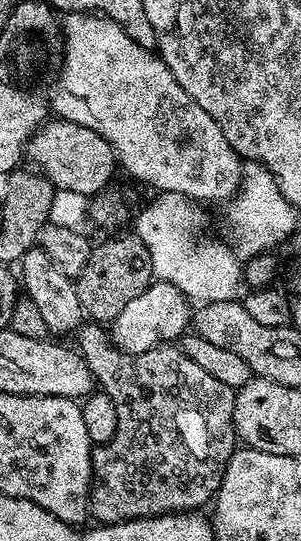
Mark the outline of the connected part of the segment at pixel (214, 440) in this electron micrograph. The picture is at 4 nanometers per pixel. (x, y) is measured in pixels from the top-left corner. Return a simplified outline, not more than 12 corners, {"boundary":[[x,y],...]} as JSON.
{"boundary":[[73,337],[117,407],[91,450],[101,525],[198,510],[237,448],[236,390],[178,344]]}

